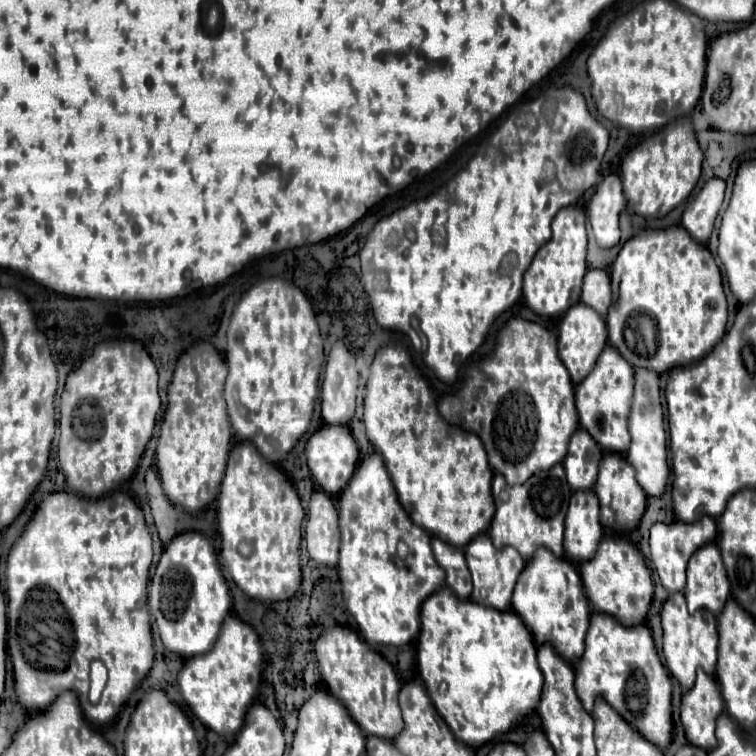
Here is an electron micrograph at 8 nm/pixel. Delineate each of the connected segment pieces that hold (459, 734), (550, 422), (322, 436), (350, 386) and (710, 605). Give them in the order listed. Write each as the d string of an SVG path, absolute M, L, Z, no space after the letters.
M449 587L437 589L421 605L417 665L439 715L447 721L455 737L469 747L481 747L497 733L505 733L519 723L521 717L535 709L543 687L543 675L537 663L537 647L533 643L533 635L525 631L525 623L521 623L511 609L493 611L493 607L473 603L471 599L457 599Z
M523 317L501 325L493 351L473 361L459 389L443 395L437 407L451 425L481 437L491 469L505 475L509 485L525 483L533 473L561 463L569 437L579 427L573 383L559 359L557 337Z
M323 425L319 431L315 431L307 445L305 445L305 455L307 455L307 463L309 463L309 471L315 479L315 483L327 491L329 495L333 493L339 493L347 481L351 479L355 467L357 467L357 461L359 461L359 447L349 431L349 427L329 427L329 425Z
M337 339L329 351L329 359L321 383L321 413L329 425L347 425L355 413L359 373L355 355Z
M713 541L699 547L687 563L687 585L685 585L687 607L695 613L707 607L715 615L721 613L729 597L729 577L721 563L721 553Z

